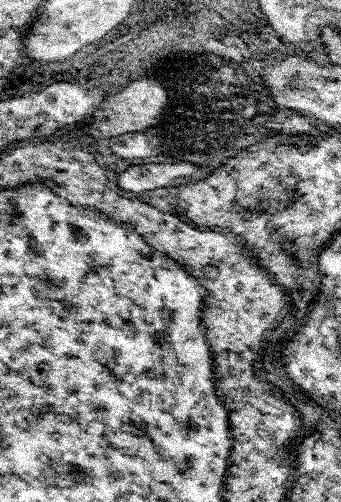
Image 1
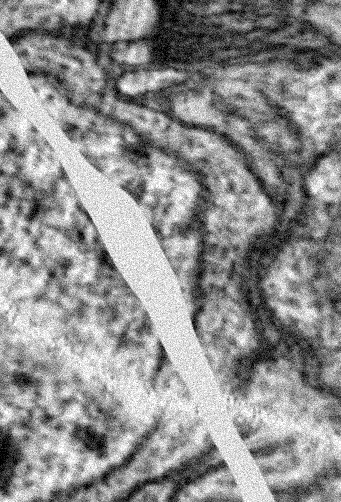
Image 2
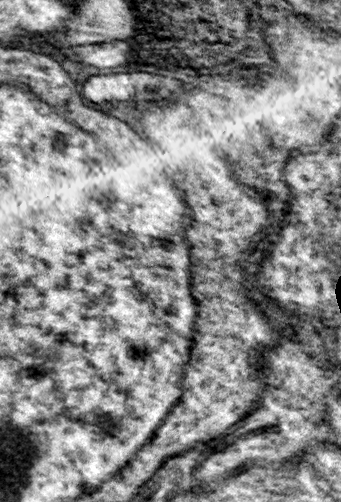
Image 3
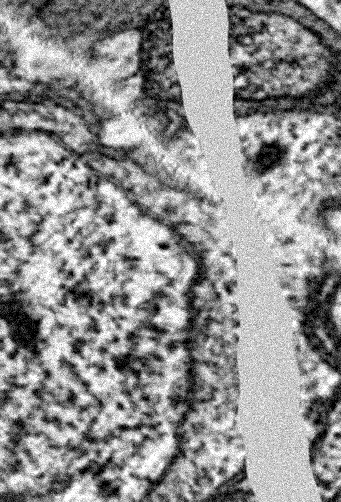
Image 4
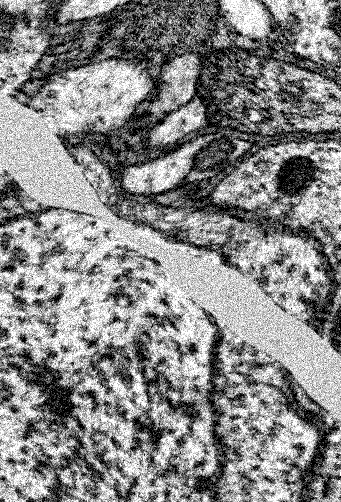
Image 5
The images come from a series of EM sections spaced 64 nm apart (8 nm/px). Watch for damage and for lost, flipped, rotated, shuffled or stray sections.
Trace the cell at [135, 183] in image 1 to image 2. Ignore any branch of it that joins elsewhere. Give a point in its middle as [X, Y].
[131, 85]

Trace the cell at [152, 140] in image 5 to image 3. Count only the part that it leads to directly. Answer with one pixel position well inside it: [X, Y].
[115, 54]

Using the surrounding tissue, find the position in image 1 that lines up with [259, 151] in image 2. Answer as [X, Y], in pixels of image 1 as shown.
[273, 244]

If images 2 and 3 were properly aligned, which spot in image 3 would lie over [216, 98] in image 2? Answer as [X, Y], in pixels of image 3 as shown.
[189, 113]

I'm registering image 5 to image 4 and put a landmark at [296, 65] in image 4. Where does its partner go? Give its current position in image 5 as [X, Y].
[306, 104]

